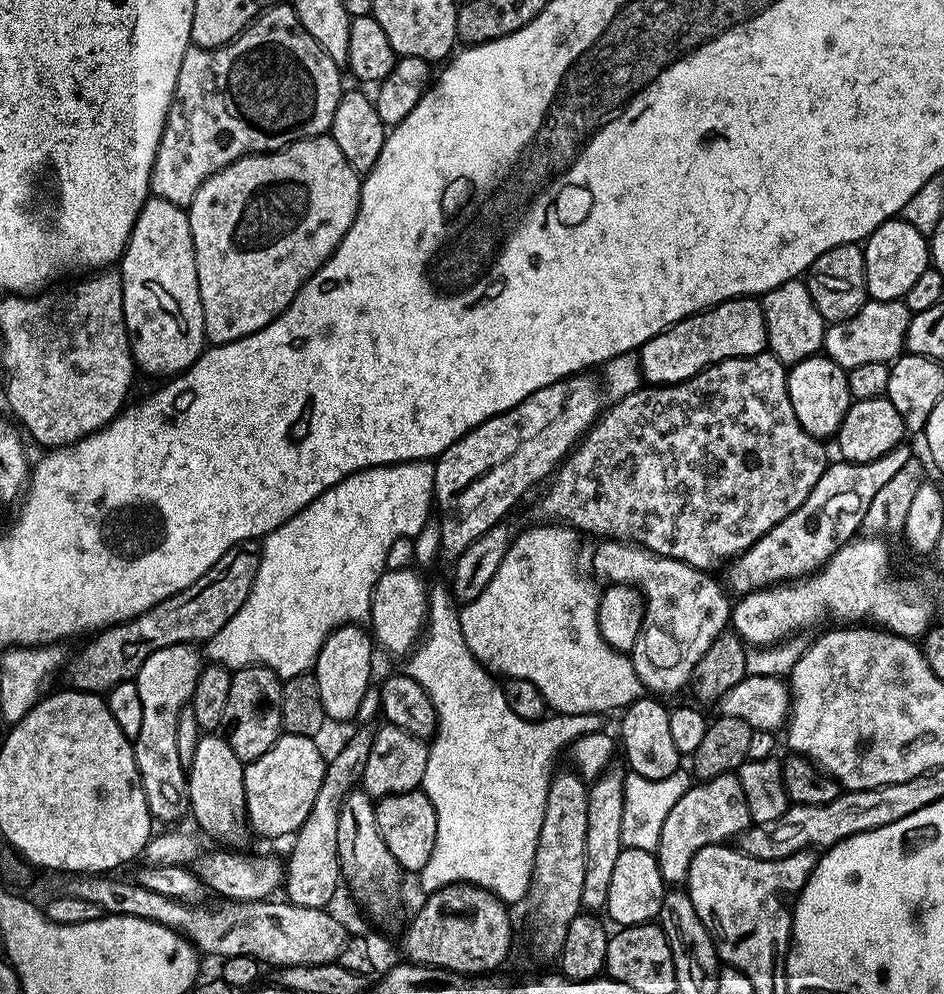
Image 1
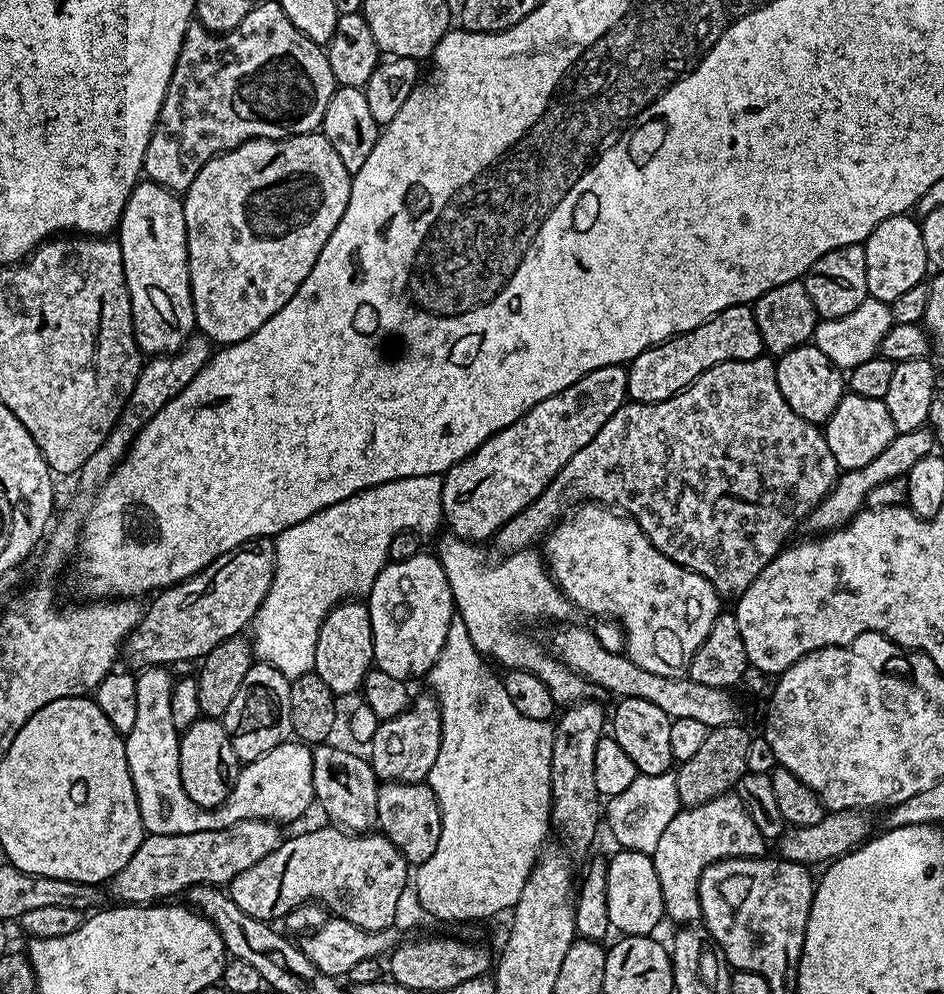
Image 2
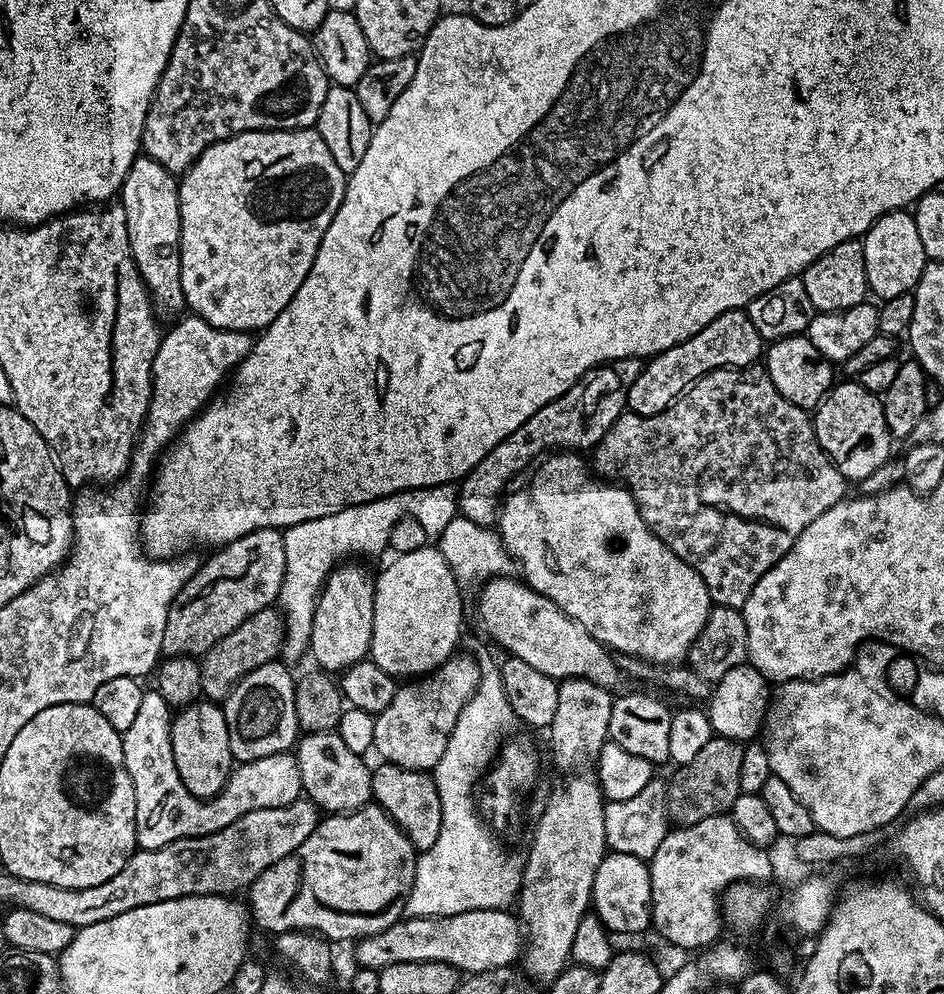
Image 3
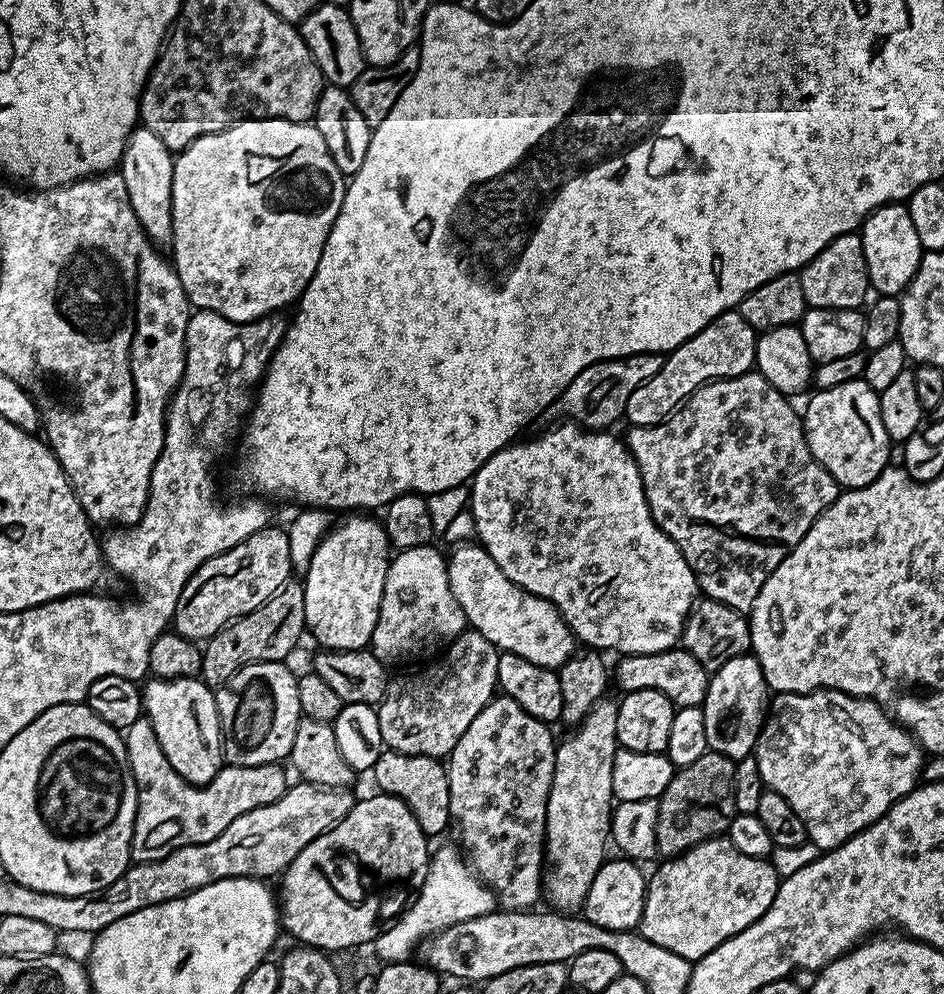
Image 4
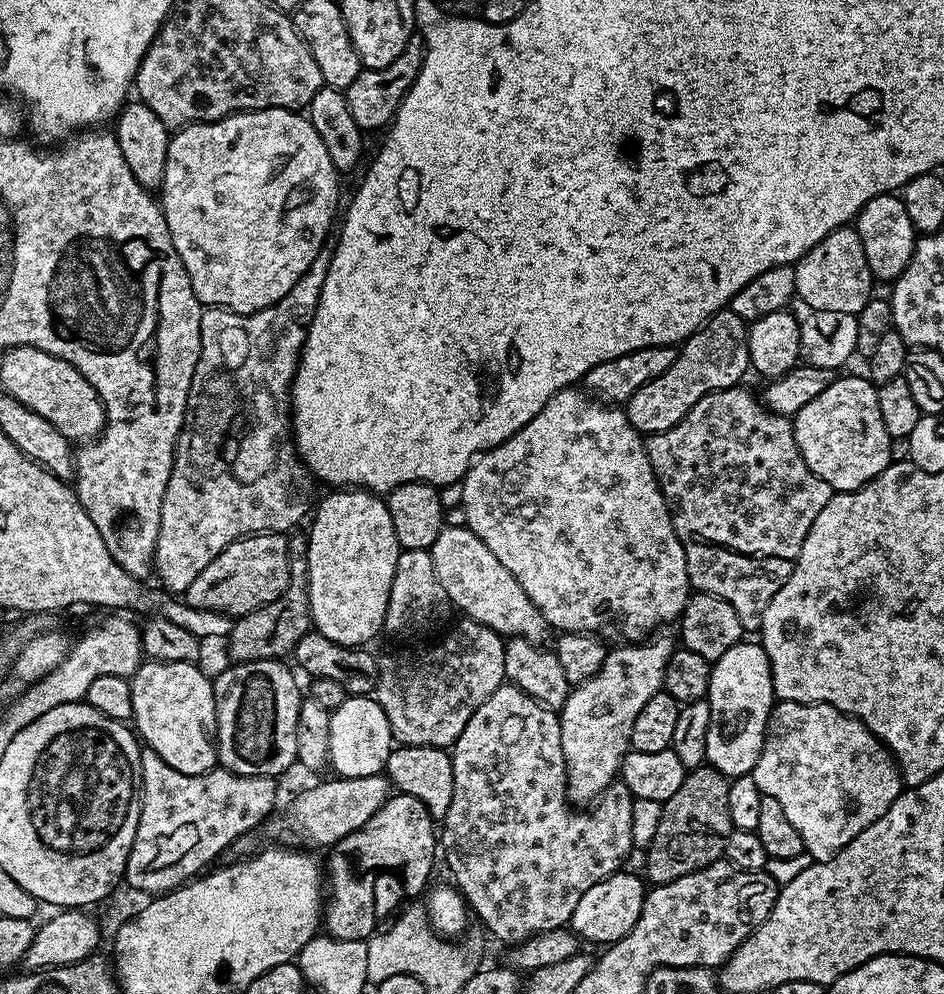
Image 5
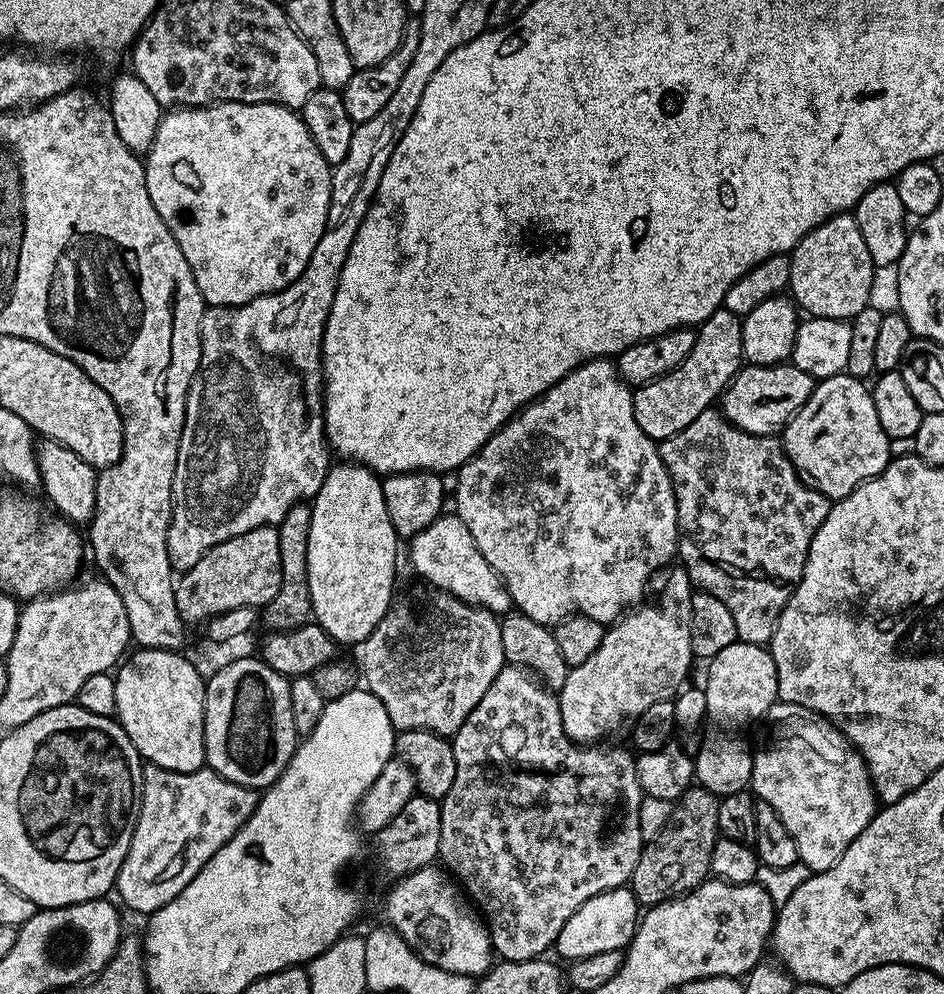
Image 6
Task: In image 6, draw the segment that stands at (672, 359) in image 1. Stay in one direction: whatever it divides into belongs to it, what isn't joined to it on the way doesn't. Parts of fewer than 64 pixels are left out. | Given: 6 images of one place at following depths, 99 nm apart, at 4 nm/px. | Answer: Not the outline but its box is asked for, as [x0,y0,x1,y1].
[633,306,744,442]

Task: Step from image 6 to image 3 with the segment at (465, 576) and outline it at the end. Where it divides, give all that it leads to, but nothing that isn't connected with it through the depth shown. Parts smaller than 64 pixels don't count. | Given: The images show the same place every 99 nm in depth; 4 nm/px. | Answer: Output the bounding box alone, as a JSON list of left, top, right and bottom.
[476,575,622,690]

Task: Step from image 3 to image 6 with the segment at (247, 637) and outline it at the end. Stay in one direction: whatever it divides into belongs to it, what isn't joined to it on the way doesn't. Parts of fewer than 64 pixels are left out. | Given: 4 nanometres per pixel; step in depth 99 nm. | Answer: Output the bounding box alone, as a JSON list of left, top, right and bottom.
[262,503,313,632]

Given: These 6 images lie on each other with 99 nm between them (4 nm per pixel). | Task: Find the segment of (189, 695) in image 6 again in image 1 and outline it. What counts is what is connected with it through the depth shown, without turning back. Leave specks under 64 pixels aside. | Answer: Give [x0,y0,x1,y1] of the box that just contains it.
[187,734,246,842]

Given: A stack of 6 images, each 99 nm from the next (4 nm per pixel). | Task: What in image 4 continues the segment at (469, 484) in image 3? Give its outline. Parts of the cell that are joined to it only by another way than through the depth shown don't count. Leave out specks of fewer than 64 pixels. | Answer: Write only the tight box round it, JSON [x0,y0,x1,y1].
[558,352,664,430]

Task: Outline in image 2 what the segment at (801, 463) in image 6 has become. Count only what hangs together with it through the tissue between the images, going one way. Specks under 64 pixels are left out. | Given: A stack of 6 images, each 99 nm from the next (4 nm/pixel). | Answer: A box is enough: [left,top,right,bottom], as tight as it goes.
[822,394,898,470]

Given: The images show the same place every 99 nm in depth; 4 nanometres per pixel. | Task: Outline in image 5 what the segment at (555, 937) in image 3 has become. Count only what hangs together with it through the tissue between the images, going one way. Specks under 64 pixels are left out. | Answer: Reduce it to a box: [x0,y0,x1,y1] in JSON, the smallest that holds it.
[559,634,674,806]

